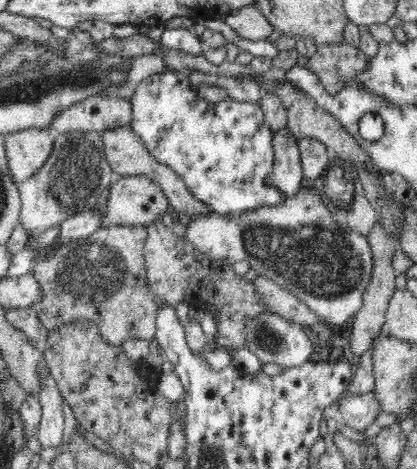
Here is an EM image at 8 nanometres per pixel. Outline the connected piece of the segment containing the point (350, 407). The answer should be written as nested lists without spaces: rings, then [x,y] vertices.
[[[374,394],[346,395],[344,401],[342,401],[343,424],[364,432],[366,427],[374,423],[380,410],[381,404],[374,397]]]

